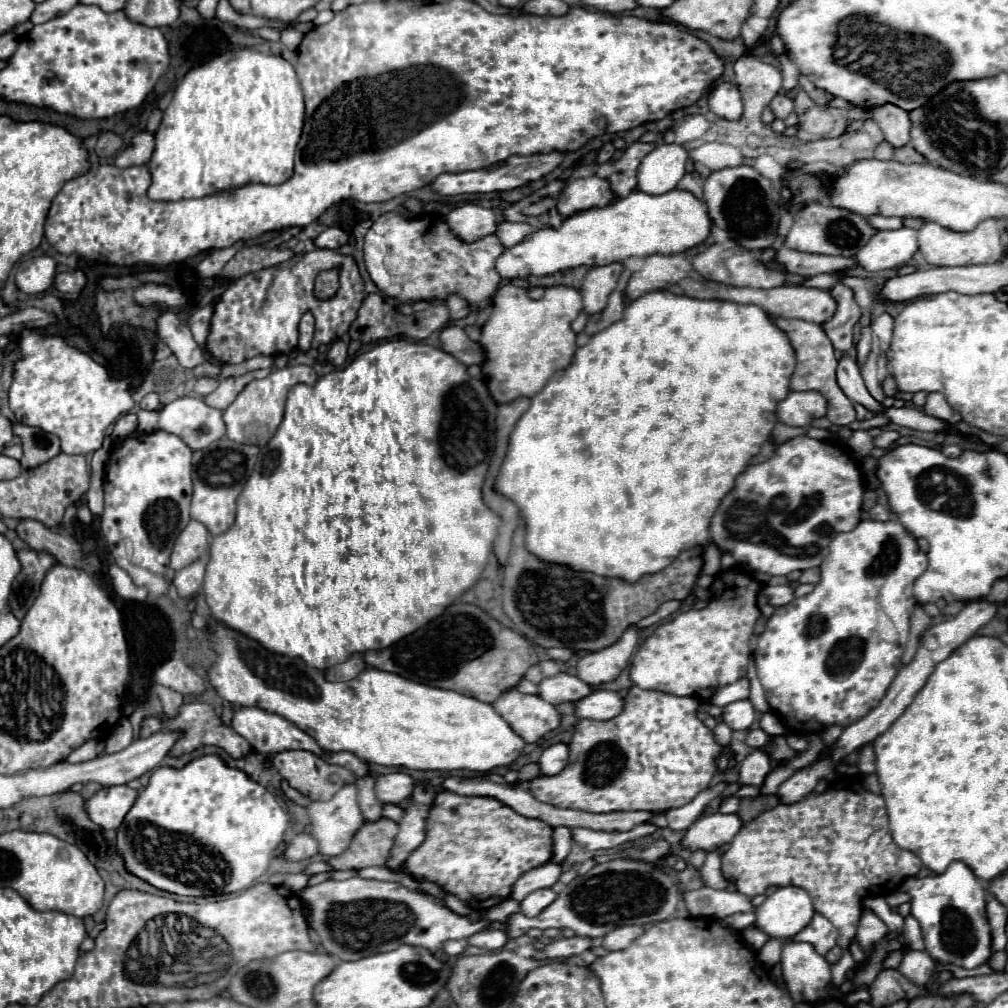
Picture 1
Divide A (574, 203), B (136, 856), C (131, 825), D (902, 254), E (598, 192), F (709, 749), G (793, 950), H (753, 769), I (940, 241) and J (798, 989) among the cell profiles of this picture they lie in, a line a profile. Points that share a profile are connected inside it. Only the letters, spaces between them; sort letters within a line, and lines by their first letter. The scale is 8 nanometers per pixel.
A E
B C
D
F
G J
H
I

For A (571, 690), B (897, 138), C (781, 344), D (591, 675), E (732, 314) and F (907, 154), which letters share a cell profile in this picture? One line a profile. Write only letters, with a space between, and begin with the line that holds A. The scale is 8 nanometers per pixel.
A
B
C E
D
F

